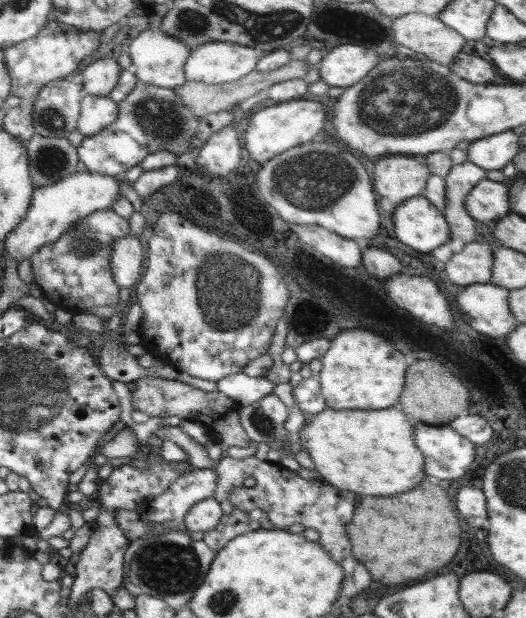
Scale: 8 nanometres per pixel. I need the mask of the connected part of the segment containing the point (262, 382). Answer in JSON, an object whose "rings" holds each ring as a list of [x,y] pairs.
{"rings":[[[230,374],[216,381],[218,392],[222,392],[236,401],[242,407],[249,407],[254,402],[262,400],[264,396],[272,394],[276,384],[267,380],[267,378],[252,378],[246,374]]]}

